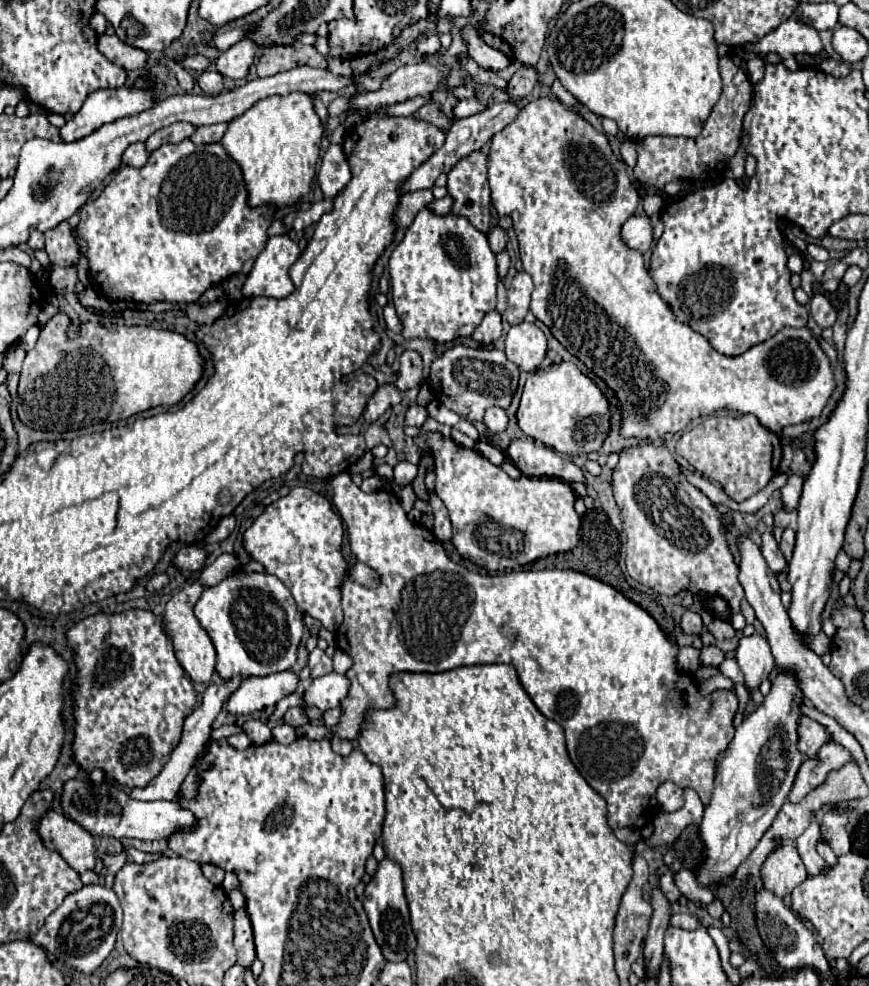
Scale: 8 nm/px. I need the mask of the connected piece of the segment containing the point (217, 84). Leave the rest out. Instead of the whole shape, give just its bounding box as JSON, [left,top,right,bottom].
[198,71,224,95]

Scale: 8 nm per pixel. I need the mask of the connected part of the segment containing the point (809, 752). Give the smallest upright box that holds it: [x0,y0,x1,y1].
[798,715,826,757]

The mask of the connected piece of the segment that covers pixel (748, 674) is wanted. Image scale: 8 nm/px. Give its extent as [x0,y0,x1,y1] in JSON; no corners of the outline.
[736,633,774,691]

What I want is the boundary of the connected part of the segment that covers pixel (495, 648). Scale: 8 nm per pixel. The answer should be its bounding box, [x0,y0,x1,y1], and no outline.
[296,471,738,829]

